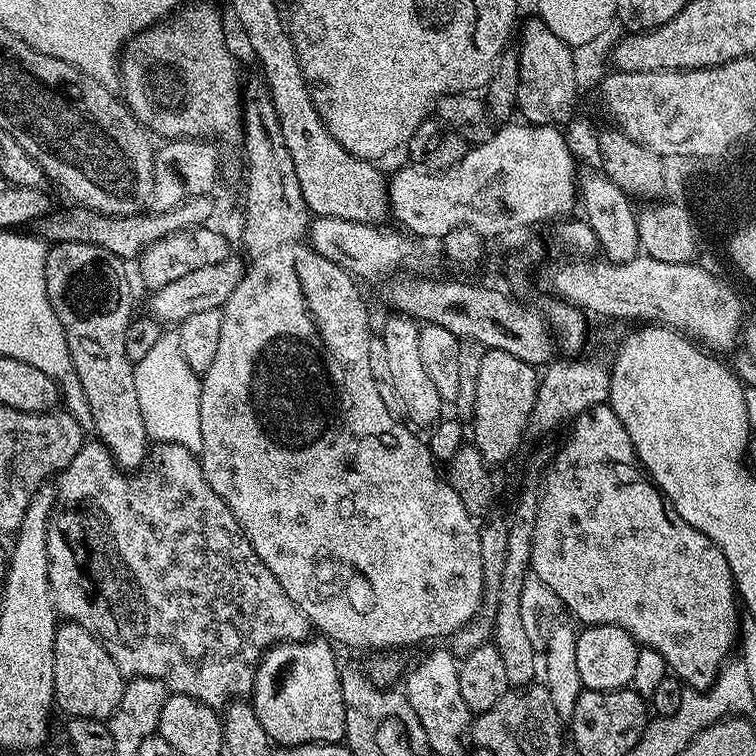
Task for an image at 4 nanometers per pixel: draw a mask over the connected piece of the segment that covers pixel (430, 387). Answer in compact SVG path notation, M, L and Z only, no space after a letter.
M392 314L389 317L384 324L382 339L386 350L386 362L390 366L392 396L400 403L399 411L401 413L404 411L408 415L406 420L409 425L417 429L424 427L427 429L441 419L443 412L440 411L446 408L446 402L441 398L439 390L435 388L434 382L430 382L430 377L426 374L424 359L418 350L421 325L409 316Z

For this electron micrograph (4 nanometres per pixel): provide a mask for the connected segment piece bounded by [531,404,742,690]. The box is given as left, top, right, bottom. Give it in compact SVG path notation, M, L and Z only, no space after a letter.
M599 404L571 421L572 433L568 441L560 448L560 453L551 457L550 463L542 477L542 491L540 492L540 505L536 515L534 526L534 542L532 543L532 566L531 571L554 594L558 594L561 605L568 608L581 620L581 625L591 626L593 624L609 624L626 630L636 643L652 648L665 659L667 671L675 676L681 684L692 690L707 690L716 683L722 665L733 655L738 644L738 637L742 632L742 612L738 607L738 593L736 583L730 570L730 562L726 562L726 554L718 550L716 543L706 534L702 534L678 510L666 497L651 479L645 478L646 473L641 465L640 459L636 457L634 446L630 442L630 434L626 434L626 426L618 418L618 414L608 404Z

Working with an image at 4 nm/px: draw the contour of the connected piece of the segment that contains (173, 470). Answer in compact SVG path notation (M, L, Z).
M88 442L78 450L78 454L74 454L74 458L64 467L64 471L59 473L54 487L56 501L52 507L52 517L48 520L46 554L50 594L56 615L90 630L90 634L94 634L94 638L103 644L106 654L114 658L114 666L118 666L125 678L145 676L161 680L173 693L201 700L206 706L220 710L233 698L244 698L251 693L256 668L268 649L290 640L309 639L310 625L306 614L302 614L302 610L298 610L298 606L294 606L294 602L286 598L286 590L278 586L278 578L274 578L274 574L266 570L258 554L254 554L254 546L250 546L250 542L244 537L244 531L238 526L234 514L230 514L226 502L222 502L222 498L218 498L218 494L210 490L200 469L197 453L183 448L181 444L156 442L151 445L138 471L129 474L116 467L116 461L103 444Z

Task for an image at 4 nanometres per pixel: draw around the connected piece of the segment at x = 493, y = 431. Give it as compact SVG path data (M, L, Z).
M490 348L485 351L482 367L478 369L474 410L470 417L470 436L485 464L495 466L506 463L519 450L520 443L525 443L537 383L537 369L522 362L522 358L506 354L506 350Z

